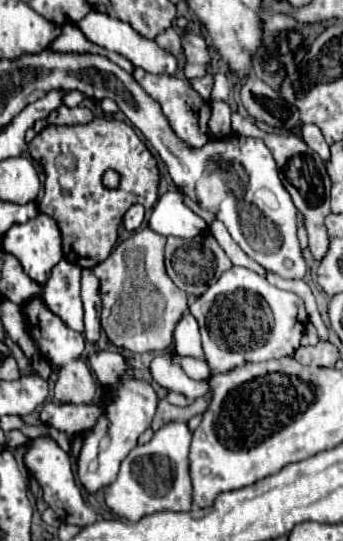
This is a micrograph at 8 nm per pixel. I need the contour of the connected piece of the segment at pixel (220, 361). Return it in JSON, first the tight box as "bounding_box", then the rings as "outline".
{"bounding_box":[191,266,305,372],"outline":[[[231,266],[211,284],[193,304],[191,314],[197,318],[203,336],[203,350],[211,372],[231,370],[243,362],[263,362],[271,358],[291,356],[299,348],[305,324],[299,320],[301,300],[293,292],[285,292],[267,282],[265,276]]]}

